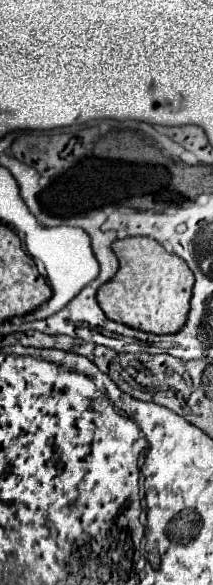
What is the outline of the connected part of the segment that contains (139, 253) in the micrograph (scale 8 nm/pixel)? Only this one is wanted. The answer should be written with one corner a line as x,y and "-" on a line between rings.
123,238
113,242
119,258
117,274
99,288
97,302
107,318
151,334
173,334
183,328
189,314
195,276
175,254
169,254
153,238

